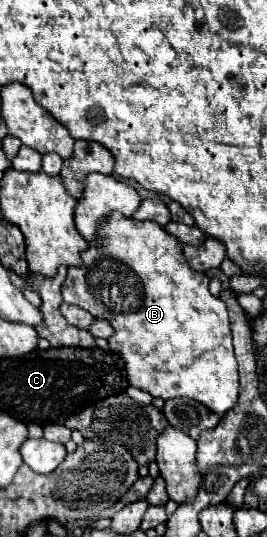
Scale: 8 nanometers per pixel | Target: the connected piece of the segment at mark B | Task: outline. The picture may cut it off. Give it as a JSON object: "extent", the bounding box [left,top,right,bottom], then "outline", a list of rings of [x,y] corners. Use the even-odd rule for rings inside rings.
{"extent":[61,211,239,415],"outline":[[[113,211],[99,221],[97,239],[81,251],[81,259],[81,267],[69,267],[61,287],[63,299],[113,325],[115,335],[109,339],[109,347],[125,359],[129,383],[133,387],[161,399],[189,397],[201,401],[217,415],[223,415],[223,411],[229,411],[237,403],[239,373],[231,345],[227,307],[219,297],[209,293],[207,275],[189,267],[177,239],[157,223],[137,223]]]}

